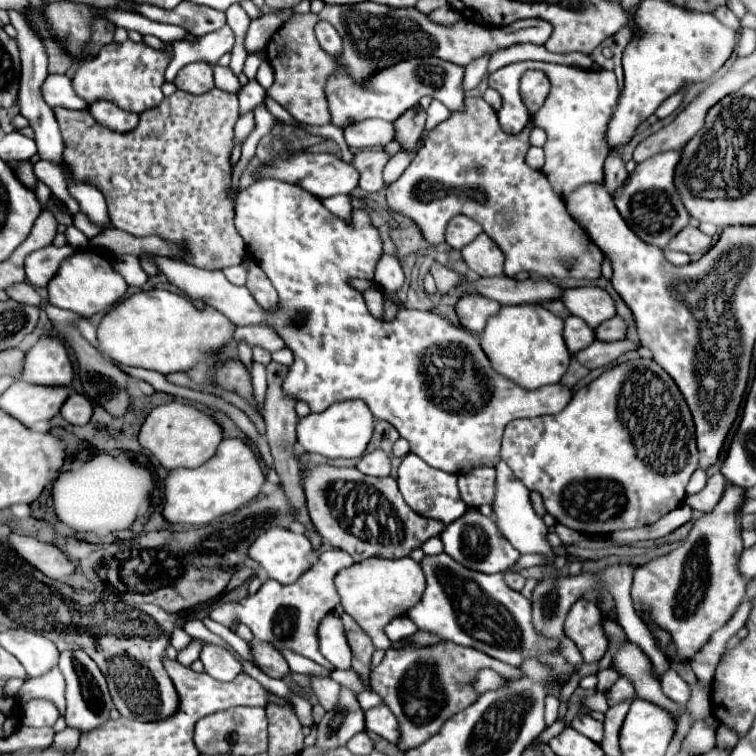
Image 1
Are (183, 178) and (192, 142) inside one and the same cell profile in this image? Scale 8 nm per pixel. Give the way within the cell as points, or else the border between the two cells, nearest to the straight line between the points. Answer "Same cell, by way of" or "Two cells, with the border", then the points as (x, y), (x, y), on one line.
Same cell, by way of (185, 167)

